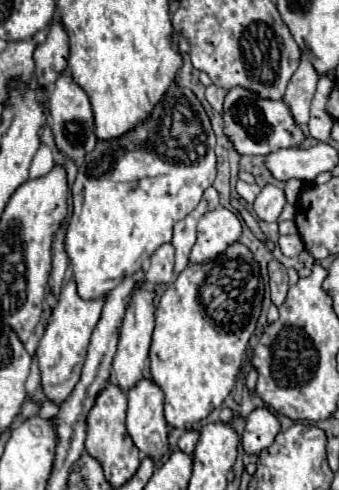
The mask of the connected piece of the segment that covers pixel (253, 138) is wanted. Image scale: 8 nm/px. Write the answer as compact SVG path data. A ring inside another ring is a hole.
M239 85L227 91L221 117L223 131L239 155L267 155L281 147L301 147L301 143L305 141L305 135L295 123L291 109L285 101L259 97L257 93Z

